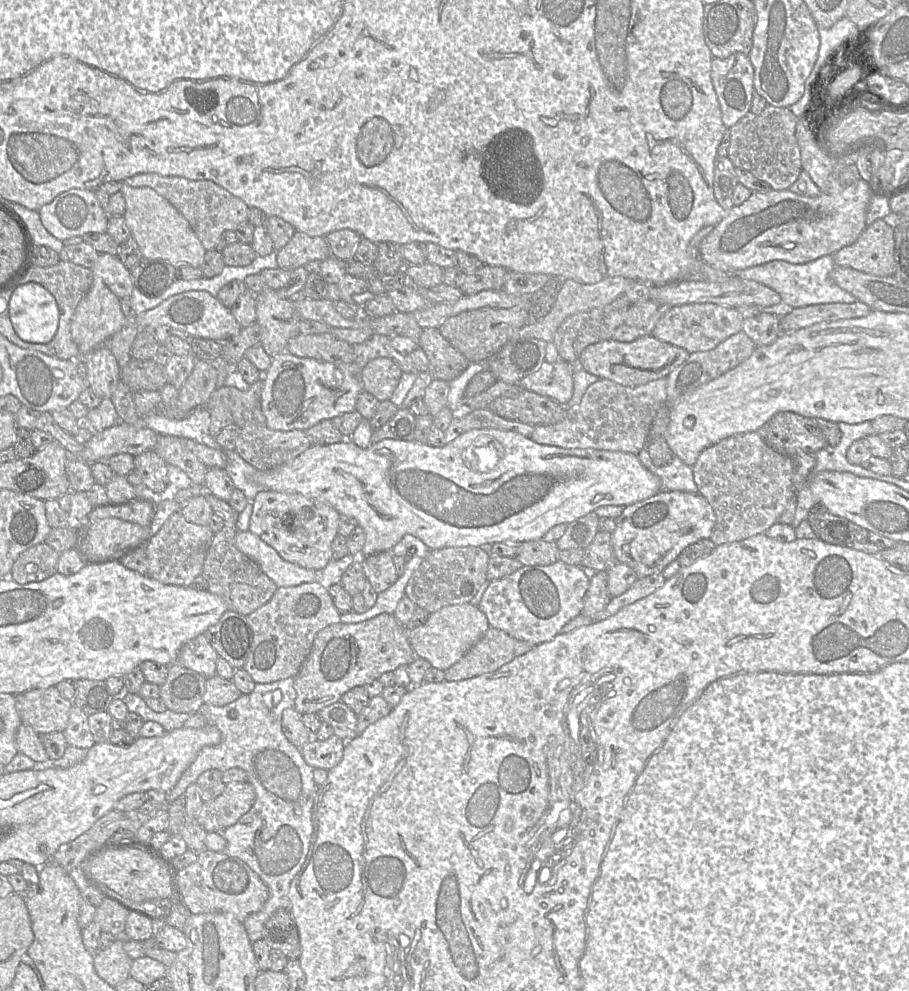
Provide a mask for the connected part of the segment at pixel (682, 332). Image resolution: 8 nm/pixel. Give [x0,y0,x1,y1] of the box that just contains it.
[652,303,745,354]

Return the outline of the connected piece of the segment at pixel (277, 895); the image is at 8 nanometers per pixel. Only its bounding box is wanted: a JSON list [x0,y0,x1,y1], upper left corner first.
[167,677,319,943]

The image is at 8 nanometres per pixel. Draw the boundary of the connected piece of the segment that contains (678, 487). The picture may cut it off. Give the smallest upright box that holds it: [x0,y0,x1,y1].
[637,447,698,492]

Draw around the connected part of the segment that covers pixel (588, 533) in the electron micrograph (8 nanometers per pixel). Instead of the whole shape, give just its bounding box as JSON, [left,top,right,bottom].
[556,511,599,549]

